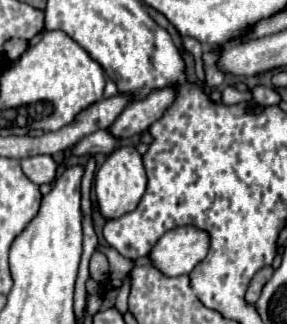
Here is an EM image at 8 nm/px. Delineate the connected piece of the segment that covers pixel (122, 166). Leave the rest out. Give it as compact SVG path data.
M129 145L117 147L115 153L111 153L95 173L95 195L97 195L101 215L105 219L117 219L133 211L139 205L145 193L145 187L147 187L147 175L145 175L145 167L137 149Z

